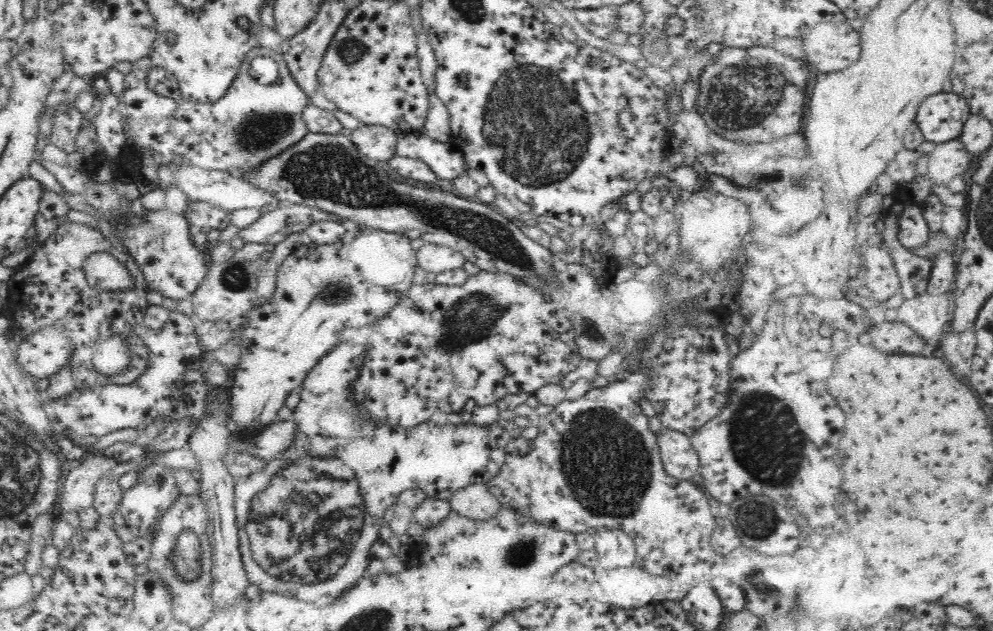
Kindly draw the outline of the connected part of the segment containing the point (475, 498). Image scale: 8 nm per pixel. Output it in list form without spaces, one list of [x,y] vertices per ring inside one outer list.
[[[481,483],[454,490],[446,501],[450,505],[451,512],[470,520],[489,517],[502,507],[489,494],[488,486]]]

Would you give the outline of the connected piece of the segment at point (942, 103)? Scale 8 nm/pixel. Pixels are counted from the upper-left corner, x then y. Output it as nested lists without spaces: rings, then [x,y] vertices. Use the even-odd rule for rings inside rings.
[[[949,88],[927,97],[919,110],[917,124],[928,147],[956,139],[970,115],[967,100]]]

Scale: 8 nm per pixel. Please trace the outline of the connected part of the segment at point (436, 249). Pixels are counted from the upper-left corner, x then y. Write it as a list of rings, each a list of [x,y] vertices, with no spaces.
[[[436,245],[415,247],[414,257],[420,277],[438,276],[444,271],[461,269],[466,262],[460,252]]]

